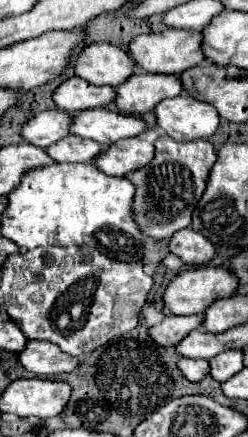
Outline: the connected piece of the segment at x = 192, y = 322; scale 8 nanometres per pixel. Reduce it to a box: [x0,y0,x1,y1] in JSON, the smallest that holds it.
[149,316,201,346]

